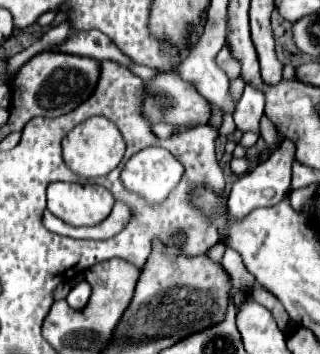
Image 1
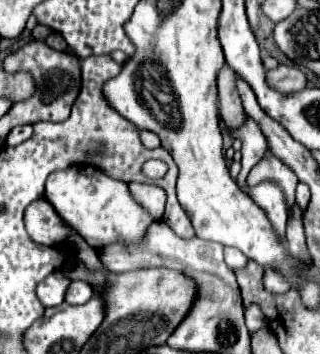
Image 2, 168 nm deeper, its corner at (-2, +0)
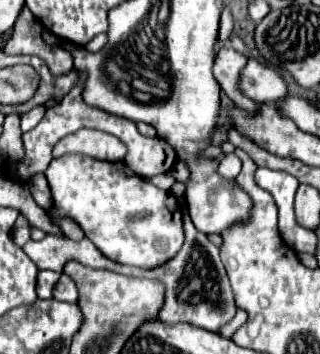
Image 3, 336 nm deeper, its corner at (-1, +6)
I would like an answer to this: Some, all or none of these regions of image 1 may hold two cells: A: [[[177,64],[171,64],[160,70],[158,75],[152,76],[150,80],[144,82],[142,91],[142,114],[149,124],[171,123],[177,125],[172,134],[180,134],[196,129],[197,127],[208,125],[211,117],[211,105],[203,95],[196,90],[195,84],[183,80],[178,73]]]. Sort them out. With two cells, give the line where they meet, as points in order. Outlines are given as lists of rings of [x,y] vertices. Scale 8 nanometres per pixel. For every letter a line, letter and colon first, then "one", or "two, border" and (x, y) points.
A: one

